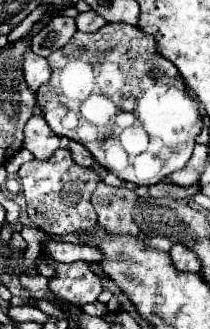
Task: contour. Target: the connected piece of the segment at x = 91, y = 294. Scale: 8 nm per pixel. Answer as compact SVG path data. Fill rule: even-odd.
M87 262L55 264L55 270L57 276L49 280L49 288L69 304L83 306L87 302L95 302L103 290L101 280L91 272Z

